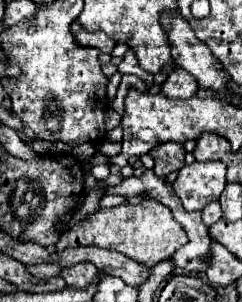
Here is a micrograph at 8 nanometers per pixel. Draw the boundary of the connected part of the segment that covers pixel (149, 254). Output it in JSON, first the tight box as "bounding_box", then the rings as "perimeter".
{"bounding_box":[56,200,188,266],"perimeter":[[[142,200],[140,204],[122,204],[116,208],[100,208],[100,212],[92,214],[88,220],[68,228],[60,234],[56,252],[74,246],[100,246],[134,258],[136,262],[144,262],[144,266],[156,266],[162,260],[168,260],[178,248],[188,242],[184,228],[172,218],[170,208],[158,204],[156,200]]]}

